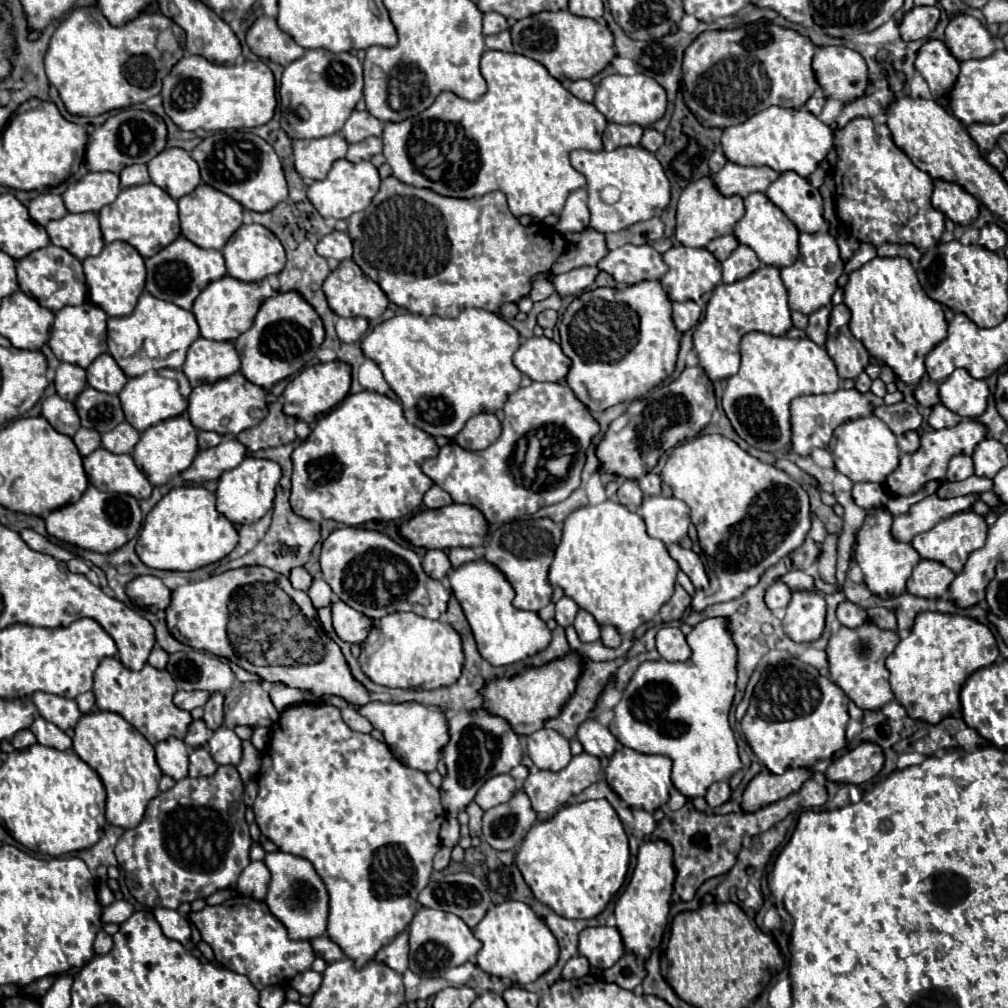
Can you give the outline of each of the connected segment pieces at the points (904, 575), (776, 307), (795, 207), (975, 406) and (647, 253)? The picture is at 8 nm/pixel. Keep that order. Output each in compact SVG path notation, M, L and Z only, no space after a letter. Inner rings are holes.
M870 510L862 528L858 530L858 548L856 548L856 562L864 574L866 588L876 596L898 596L906 590L906 580L912 574L912 568L920 562L920 554L904 542L898 542L890 534L892 514L882 510Z
M762 266L754 274L734 284L718 284L706 304L706 314L694 328L692 344L700 366L712 382L734 376L740 368L740 338L748 332L784 336L792 328L786 288L776 266Z
M796 172L780 174L766 190L766 196L786 214L798 232L812 234L826 228L820 192Z
M956 368L942 384L938 384L938 396L942 404L958 416L978 418L986 410L988 384L972 378L964 368Z
M626 244L622 248L610 250L596 266L602 272L608 272L616 282L628 286L642 280L660 280L668 270L662 256L650 244Z

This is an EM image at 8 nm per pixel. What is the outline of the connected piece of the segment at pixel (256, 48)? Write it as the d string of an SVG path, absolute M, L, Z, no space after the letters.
M268 16L256 18L246 34L246 44L256 56L268 58L282 66L288 66L304 54L304 48L300 48L292 36L276 26L276 18Z

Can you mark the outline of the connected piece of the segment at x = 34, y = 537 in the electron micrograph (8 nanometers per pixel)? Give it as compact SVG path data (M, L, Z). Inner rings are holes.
M22 528L22 530L18 530L18 534L20 534L20 538L22 538L32 550L36 550L36 552L48 554L48 556L52 556L52 558L56 558L56 560L64 560L64 562L72 558L72 554L70 554L68 550L52 544L50 540L46 540L44 536L36 534L36 532L30 530L30 528Z

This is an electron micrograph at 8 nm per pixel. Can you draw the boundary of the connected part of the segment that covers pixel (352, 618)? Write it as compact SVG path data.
M334 602L332 604L332 624L336 634L350 644L360 644L366 640L372 620L368 616L364 616L362 612L350 608L344 602Z

